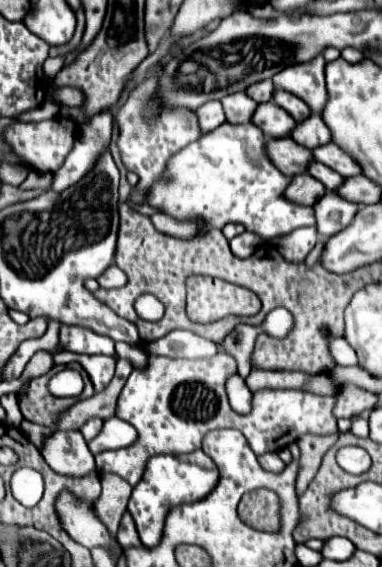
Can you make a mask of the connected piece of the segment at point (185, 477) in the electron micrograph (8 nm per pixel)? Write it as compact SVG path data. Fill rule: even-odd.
M195 450L191 454L179 454L179 456L153 456L145 468L145 474L141 482L132 490L127 509L131 512L139 538L145 546L153 548L161 542L163 534L163 522L171 508L177 504L191 504L203 500L219 482L219 470L215 462L203 452Z

